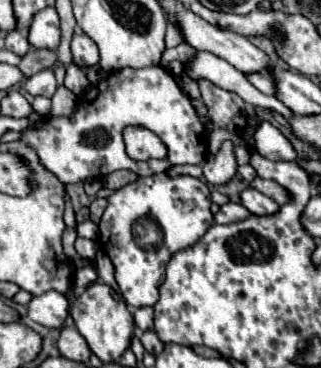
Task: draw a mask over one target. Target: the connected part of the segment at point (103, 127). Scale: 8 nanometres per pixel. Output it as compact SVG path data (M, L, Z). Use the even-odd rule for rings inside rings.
M143 67L143 69L119 69L109 73L105 79L101 79L97 85L89 87L77 101L77 109L73 111L73 115L69 117L45 117L41 121L39 129L29 129L23 131L21 141L27 143L39 157L39 163L53 173L63 185L71 185L71 183L79 183L85 179L101 179L117 169L129 169L137 175L155 175L161 173L165 169L169 169L171 165L185 165L185 163L193 163L199 165L203 163L205 155L207 155L207 133L205 127L201 125L191 101L183 95L183 91L179 89L175 77L159 67ZM125 127L145 127L149 131L153 131L157 137L161 137L161 141L167 147L167 159L157 159L157 161L135 161L129 159L129 155L125 153L125 143L123 143L123 129Z

